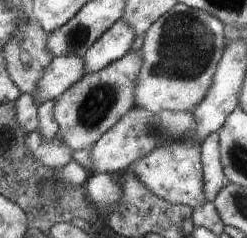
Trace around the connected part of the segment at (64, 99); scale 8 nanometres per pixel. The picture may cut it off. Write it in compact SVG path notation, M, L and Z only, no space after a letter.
M140 50L129 51L122 59L111 63L108 67L85 74L57 99L52 110L53 122L58 126L57 136L66 147L69 147L71 152L91 148L101 138L101 135L111 130L111 127L114 127L134 107L132 101L134 82L140 73L141 65Z

